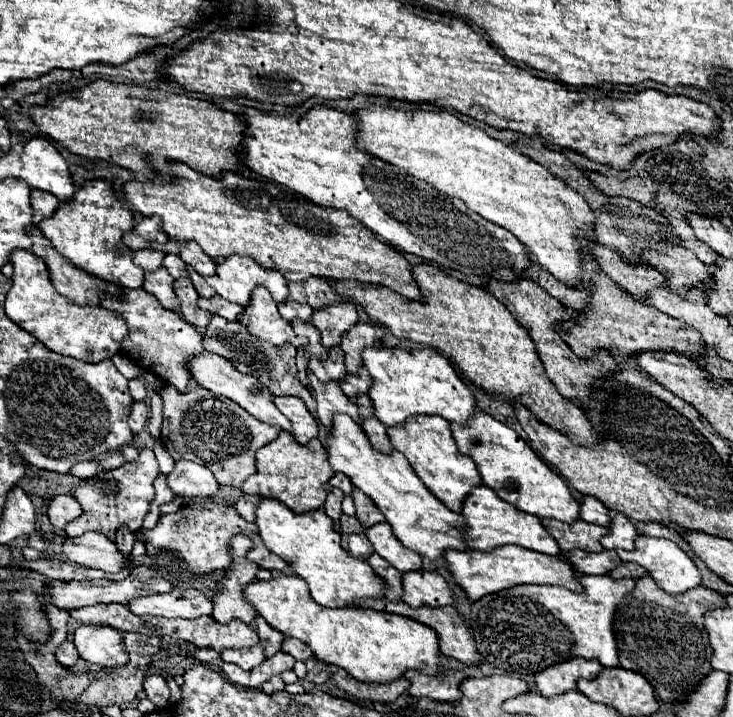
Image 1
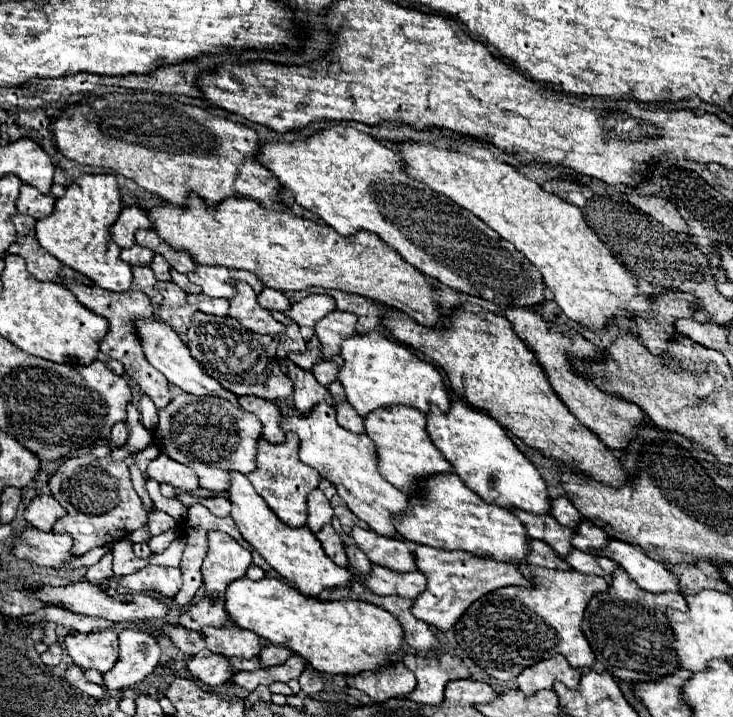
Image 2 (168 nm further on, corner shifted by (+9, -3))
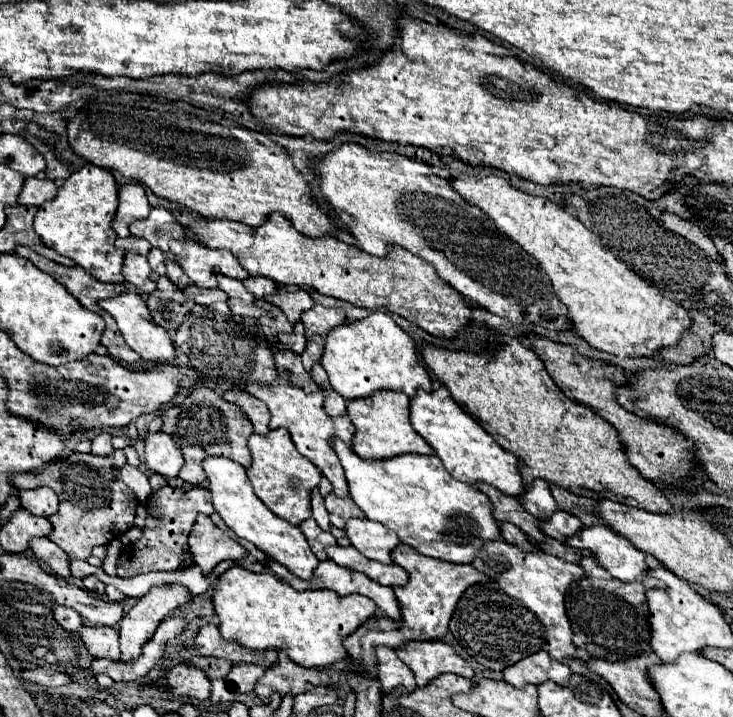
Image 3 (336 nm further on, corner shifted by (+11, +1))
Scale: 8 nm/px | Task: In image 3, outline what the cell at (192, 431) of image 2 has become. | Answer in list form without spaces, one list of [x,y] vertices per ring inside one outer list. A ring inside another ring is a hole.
[[[208,386],[194,388],[186,396],[182,406],[168,406],[162,412],[162,420],[164,420],[162,430],[168,432],[176,440],[176,444],[180,446],[184,460],[186,460],[186,464],[182,466],[182,472],[178,476],[192,486],[200,486],[206,480],[206,474],[200,464],[208,456],[224,456],[224,458],[230,458],[230,460],[242,464],[244,468],[248,468],[252,464],[250,448],[248,448],[248,438],[254,432],[252,424],[246,420],[246,416],[242,414],[242,410],[236,404],[226,402],[220,394],[216,394]]]

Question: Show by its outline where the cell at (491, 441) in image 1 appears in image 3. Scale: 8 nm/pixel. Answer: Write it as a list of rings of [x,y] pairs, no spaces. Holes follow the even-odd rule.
[[[444,386],[432,392],[416,392],[416,396],[410,398],[410,424],[434,448],[456,480],[466,484],[486,482],[508,496],[524,492],[524,482],[518,474],[518,458],[500,448],[496,440],[452,400]]]

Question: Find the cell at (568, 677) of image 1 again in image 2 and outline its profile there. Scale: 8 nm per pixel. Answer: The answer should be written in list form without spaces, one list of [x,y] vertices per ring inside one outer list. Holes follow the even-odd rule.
[[[554,656],[526,668],[516,680],[518,680],[518,688],[526,696],[530,696],[534,692],[552,688],[556,680],[560,680],[568,688],[576,688],[580,684],[580,678],[582,678],[582,672],[576,668],[570,668],[564,656]]]

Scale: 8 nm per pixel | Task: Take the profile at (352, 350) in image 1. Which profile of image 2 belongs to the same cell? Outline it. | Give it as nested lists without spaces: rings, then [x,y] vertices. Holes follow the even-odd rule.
[[[332,312],[322,320],[318,320],[316,336],[322,342],[324,360],[332,360],[334,356],[340,356],[340,314]]]

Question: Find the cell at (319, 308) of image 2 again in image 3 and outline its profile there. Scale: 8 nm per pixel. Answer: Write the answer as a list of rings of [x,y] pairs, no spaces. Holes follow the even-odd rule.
[[[298,290],[298,292],[276,292],[276,294],[270,294],[266,296],[264,300],[268,300],[270,304],[278,306],[290,324],[296,324],[300,320],[300,314],[308,308],[314,306],[314,300],[312,296],[306,292],[306,290]]]

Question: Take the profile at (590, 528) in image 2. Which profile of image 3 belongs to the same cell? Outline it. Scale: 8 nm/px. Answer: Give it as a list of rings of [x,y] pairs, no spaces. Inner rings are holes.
[[[556,510],[552,518],[544,520],[544,534],[560,542],[564,542],[568,536],[574,536],[580,528],[582,528],[582,522],[576,516],[562,510]]]

